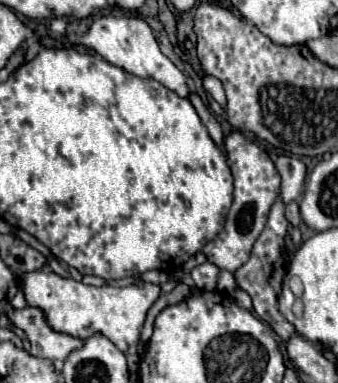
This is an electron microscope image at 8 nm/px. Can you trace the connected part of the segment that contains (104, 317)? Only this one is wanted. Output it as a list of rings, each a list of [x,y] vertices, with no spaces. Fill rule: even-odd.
[[[49,270],[21,274],[21,282],[29,306],[39,306],[53,330],[71,334],[81,340],[89,338],[95,332],[101,332],[123,352],[139,342],[145,314],[161,294],[161,288],[151,282],[139,282],[131,286],[89,286],[73,278],[63,278]]]

